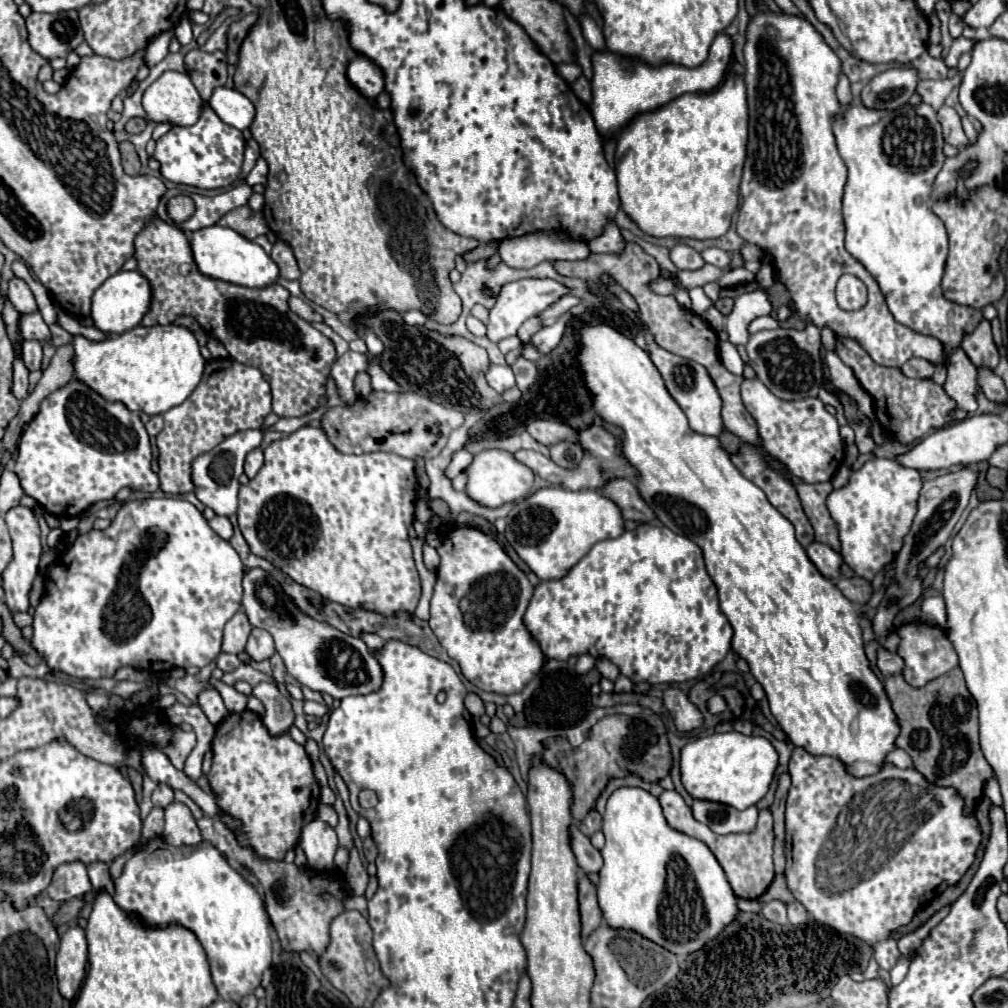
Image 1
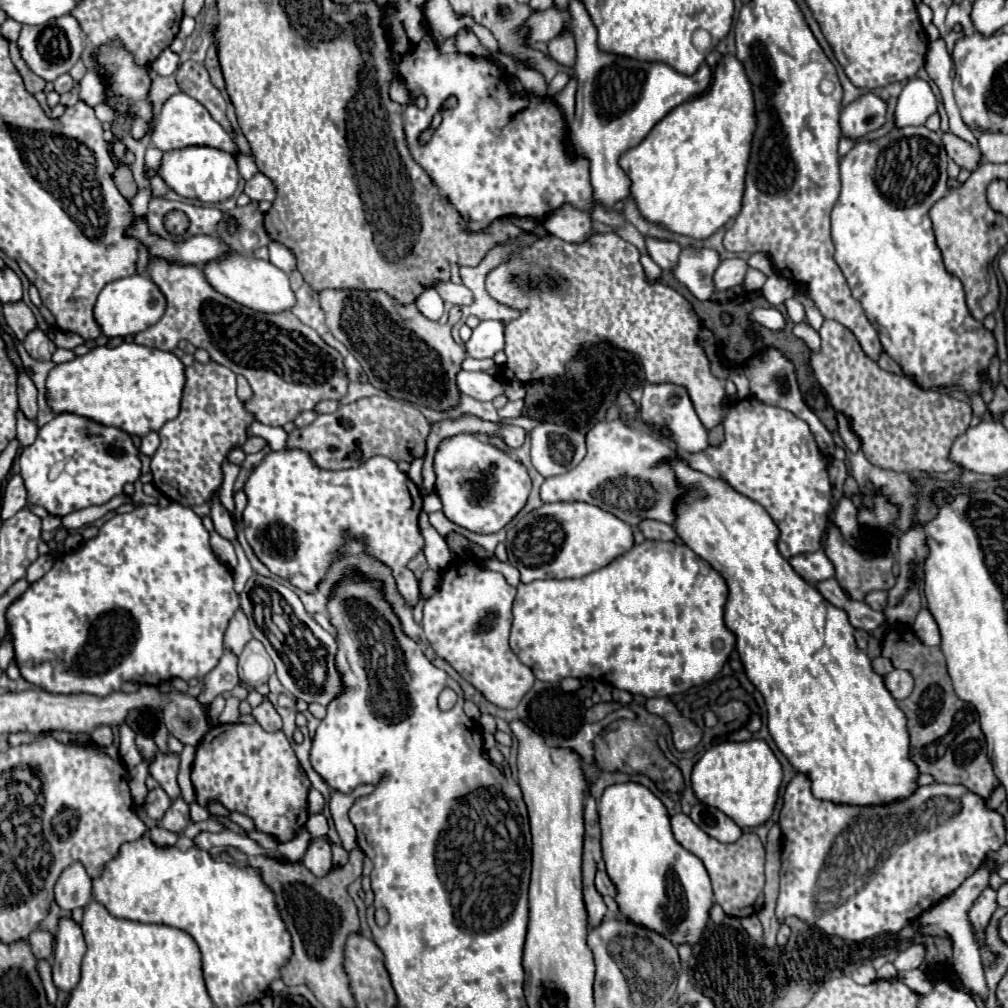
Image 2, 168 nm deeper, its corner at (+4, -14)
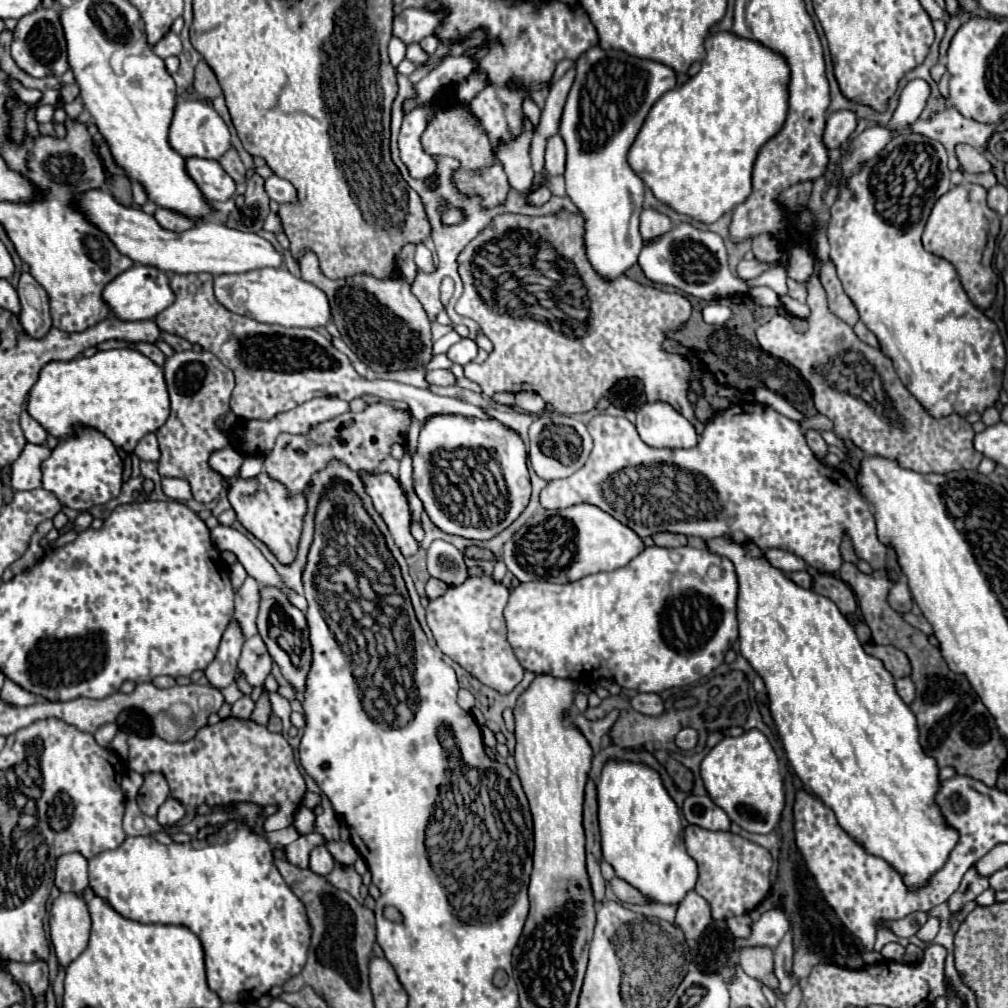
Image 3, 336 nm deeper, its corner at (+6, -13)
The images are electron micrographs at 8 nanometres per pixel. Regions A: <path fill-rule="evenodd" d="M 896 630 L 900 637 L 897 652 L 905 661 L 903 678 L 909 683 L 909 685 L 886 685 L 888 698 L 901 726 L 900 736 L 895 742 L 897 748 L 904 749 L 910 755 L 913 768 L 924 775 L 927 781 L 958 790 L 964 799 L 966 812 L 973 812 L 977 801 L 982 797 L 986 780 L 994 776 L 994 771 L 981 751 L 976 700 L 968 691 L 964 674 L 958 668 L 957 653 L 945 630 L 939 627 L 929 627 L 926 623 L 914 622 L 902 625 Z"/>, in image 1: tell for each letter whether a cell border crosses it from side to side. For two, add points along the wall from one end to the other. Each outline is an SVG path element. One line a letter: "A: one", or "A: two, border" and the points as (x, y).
A: two, border (957, 667), (951, 668), (936, 678), (928, 680), (922, 686), (909, 685)

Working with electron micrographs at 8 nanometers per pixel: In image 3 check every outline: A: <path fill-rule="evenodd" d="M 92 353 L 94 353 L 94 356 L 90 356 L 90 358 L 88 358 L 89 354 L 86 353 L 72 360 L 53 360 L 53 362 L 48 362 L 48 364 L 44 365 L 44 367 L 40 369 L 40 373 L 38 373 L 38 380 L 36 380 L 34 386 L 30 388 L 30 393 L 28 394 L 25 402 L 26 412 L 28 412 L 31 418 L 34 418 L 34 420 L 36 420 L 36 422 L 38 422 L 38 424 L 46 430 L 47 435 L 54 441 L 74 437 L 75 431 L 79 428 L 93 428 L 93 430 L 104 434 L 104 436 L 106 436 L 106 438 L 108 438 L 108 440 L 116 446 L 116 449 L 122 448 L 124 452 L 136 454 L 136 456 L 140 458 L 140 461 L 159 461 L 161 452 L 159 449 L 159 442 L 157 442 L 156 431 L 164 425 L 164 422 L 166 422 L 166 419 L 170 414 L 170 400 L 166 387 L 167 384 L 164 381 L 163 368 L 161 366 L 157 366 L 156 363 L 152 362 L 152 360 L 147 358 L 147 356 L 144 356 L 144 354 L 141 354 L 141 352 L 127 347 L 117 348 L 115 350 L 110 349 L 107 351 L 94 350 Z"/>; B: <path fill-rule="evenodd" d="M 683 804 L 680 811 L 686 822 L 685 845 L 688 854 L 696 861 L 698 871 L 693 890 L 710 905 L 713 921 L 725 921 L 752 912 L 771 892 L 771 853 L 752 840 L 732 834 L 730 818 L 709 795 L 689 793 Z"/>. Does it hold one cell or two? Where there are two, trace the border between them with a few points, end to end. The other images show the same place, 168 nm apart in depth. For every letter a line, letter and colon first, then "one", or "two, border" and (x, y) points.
A: two, border (155, 433), (146, 433), (137, 442), (133, 452)
B: two, border (686, 825), (692, 824), (711, 830), (728, 831)

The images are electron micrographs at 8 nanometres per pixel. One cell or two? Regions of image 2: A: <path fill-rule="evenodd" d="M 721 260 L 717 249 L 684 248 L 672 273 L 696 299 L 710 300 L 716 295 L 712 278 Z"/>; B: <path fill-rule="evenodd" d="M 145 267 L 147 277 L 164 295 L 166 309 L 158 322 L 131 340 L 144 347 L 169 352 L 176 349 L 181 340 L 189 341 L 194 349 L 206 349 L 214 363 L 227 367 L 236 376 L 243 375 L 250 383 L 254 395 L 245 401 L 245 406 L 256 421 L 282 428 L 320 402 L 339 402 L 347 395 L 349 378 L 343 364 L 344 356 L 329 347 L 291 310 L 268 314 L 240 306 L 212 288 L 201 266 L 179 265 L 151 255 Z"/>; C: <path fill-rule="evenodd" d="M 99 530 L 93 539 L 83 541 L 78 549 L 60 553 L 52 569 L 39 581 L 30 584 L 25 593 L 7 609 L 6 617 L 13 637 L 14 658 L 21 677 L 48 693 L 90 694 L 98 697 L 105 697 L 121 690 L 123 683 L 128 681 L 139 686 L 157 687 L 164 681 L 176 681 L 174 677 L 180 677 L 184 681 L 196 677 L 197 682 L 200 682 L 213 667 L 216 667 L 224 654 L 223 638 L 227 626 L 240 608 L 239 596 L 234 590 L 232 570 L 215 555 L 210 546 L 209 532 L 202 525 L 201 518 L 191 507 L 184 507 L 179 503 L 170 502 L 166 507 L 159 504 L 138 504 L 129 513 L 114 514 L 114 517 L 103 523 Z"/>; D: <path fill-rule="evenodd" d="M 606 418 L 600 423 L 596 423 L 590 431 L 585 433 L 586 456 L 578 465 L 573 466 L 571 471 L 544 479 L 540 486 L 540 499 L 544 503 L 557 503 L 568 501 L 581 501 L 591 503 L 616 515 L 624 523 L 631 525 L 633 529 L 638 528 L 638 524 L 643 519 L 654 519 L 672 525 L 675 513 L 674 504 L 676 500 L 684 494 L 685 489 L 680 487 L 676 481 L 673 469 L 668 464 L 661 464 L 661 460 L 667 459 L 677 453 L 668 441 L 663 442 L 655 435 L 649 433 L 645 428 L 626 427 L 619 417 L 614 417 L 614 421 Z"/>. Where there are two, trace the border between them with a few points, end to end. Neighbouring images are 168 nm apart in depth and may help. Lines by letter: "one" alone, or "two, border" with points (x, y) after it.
A: one
B: one
C: one
D: one

